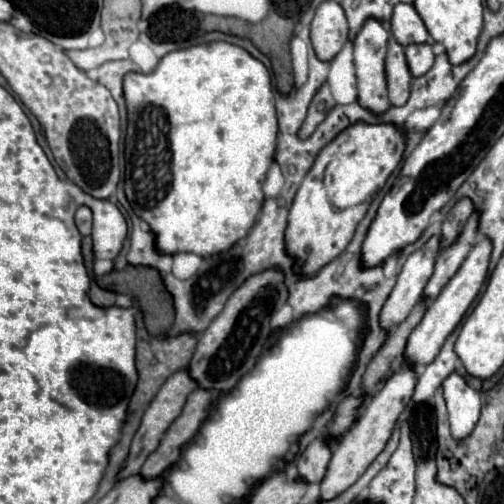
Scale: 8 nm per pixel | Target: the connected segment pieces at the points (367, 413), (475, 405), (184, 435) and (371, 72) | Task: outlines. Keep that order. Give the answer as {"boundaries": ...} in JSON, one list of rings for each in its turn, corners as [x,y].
{"boundaries":[[[[402,365],[402,369],[386,381],[382,391],[370,399],[370,403],[362,409],[358,421],[348,429],[348,433],[340,439],[338,447],[332,451],[328,471],[320,483],[320,497],[318,499],[334,499],[340,493],[344,493],[368,469],[368,465],[378,457],[378,453],[382,453],[400,413],[404,411],[404,407],[408,405],[408,401],[414,393],[414,385],[416,385],[414,369],[408,365]]],[[[454,371],[444,383],[444,399],[450,415],[450,427],[454,439],[464,439],[480,417],[480,395],[466,385],[466,381]]],[[[196,389],[188,395],[180,417],[170,425],[170,429],[162,437],[158,449],[154,453],[150,453],[146,463],[142,465],[138,475],[144,481],[162,477],[164,471],[170,469],[178,461],[178,455],[180,455],[182,447],[194,437],[200,423],[204,421],[210,397],[212,397],[212,393],[204,391],[204,389]]],[[[368,19],[362,31],[354,39],[354,67],[356,67],[356,81],[358,81],[358,103],[374,115],[382,115],[390,109],[388,91],[386,91],[386,75],[384,75],[384,57],[386,57],[386,43],[388,31],[382,27],[380,21]]]]}

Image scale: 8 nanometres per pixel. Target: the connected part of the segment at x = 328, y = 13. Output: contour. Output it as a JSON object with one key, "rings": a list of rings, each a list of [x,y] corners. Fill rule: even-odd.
{"rings":[[[324,1],[314,15],[310,25],[310,41],[314,53],[322,61],[332,61],[344,43],[348,41],[348,23],[340,3]]]}

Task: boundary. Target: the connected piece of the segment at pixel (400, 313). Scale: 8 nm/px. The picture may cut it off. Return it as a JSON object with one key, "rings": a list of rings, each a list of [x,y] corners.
{"rings":[[[434,235],[422,249],[418,249],[406,259],[396,279],[396,285],[382,307],[382,327],[386,327],[386,331],[400,325],[410,315],[414,305],[422,299],[422,289],[426,287],[434,271],[432,257],[440,249],[438,241],[440,237]]]}

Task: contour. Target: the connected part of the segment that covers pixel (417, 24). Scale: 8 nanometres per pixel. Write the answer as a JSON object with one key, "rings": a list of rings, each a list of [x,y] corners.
{"rings":[[[398,3],[392,13],[390,21],[392,35],[402,43],[402,47],[408,47],[410,43],[428,43],[430,35],[424,27],[424,21],[416,13],[416,9],[408,3]]]}

